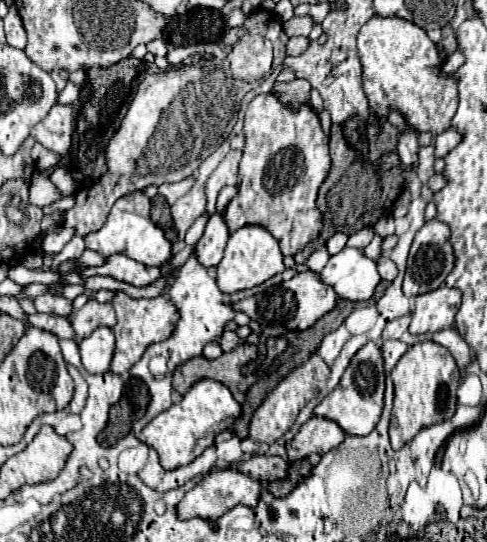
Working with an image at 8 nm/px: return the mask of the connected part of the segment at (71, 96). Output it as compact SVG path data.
M68 80L66 88L60 92L58 100L60 100L60 102L70 102L70 104L74 104L74 102L78 102L78 94L80 94L80 88L78 88L74 82Z

